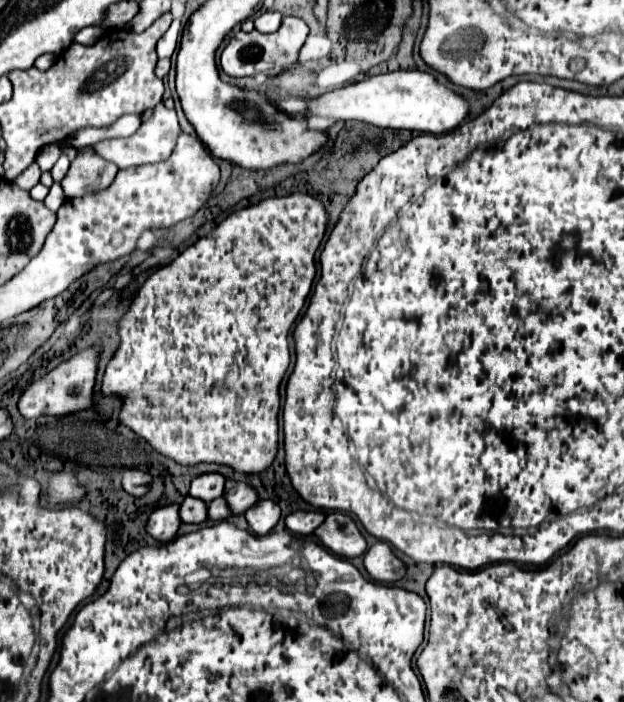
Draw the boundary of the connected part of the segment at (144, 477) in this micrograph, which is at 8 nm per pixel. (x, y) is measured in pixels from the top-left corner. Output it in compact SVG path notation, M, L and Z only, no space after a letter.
M126 469L124 471L122 485L124 485L124 491L130 493L132 497L146 495L150 489L150 483L152 483L152 477L144 471L138 471L138 469Z

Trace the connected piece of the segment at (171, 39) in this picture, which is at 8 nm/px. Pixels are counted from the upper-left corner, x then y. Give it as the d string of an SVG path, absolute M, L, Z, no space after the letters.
M174 19L170 29L164 33L164 37L158 41L158 58L171 58L174 49L176 49L176 43L178 43L178 37L180 37L180 19Z

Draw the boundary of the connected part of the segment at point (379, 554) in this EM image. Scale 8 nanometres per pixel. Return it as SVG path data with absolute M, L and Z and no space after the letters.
M378 541L364 553L364 567L372 579L380 583L394 583L400 581L406 573L404 563L392 553L392 549Z

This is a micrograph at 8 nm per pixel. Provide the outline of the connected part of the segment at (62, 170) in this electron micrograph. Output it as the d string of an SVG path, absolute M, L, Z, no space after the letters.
M60 155L60 159L54 163L54 167L52 167L52 171L50 171L54 183L60 183L60 181L64 179L64 175L66 175L66 171L68 171L68 165L70 165L68 157L66 157L66 155Z

